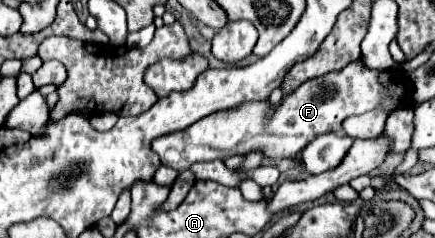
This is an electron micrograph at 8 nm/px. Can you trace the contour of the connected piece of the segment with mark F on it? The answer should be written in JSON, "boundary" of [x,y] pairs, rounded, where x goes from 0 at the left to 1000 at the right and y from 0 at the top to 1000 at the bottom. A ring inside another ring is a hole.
{"boundary":[[[816,248],[779,298],[692,349],[683,374],[651,399],[637,441],[628,441],[618,408],[600,424],[563,424],[536,458],[485,475],[421,550],[361,576],[347,618],[375,693],[411,727],[453,676],[517,676],[536,651],[568,651],[577,634],[600,634],[614,668],[664,668],[687,651],[729,567],[775,559],[784,517],[807,483],[830,483],[857,458],[899,475],[922,441],[945,441],[945,391],[945,357],[926,298],[871,298],[844,282],[830,248]]]}

